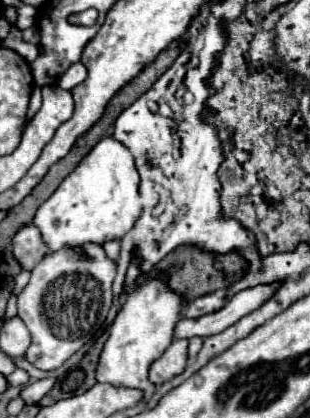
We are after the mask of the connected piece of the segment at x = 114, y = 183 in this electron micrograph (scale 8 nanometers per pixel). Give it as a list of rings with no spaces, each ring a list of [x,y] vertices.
[[[102,136],[60,182],[56,192],[36,210],[34,226],[42,234],[42,242],[48,248],[46,254],[54,254],[60,248],[82,252],[82,246],[88,242],[104,246],[110,240],[120,240],[140,214],[140,174],[132,150],[112,136]]]

